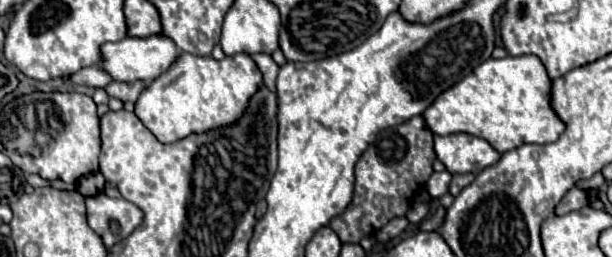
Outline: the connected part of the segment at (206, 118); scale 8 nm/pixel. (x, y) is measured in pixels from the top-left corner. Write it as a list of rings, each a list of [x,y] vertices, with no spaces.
[[[181,53],[177,63],[173,63],[165,75],[145,87],[135,103],[135,115],[161,143],[177,143],[193,133],[207,133],[237,123],[247,111],[249,99],[261,85],[263,73],[245,53],[223,57],[221,61]]]

